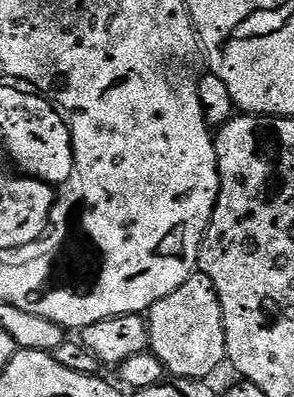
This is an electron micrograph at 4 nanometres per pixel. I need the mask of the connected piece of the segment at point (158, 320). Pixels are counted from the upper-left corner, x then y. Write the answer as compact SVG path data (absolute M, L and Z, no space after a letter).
M195 271L172 295L156 302L148 311L150 326L149 352L167 369L171 378L183 377L189 381L210 379L210 376L227 360L224 319L220 299L212 279Z

